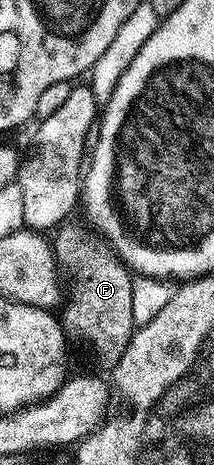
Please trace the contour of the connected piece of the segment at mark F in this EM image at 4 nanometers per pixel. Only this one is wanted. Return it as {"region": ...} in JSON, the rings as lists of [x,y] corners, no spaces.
{"region":[[[63,223],[52,233],[54,253],[64,262],[65,268],[67,265],[72,272],[78,273],[74,294],[71,297],[69,294],[68,304],[61,310],[60,321],[71,338],[87,341],[100,360],[116,363],[124,355],[136,328],[132,315],[134,277],[119,259],[117,250],[97,228],[70,224]]]}

